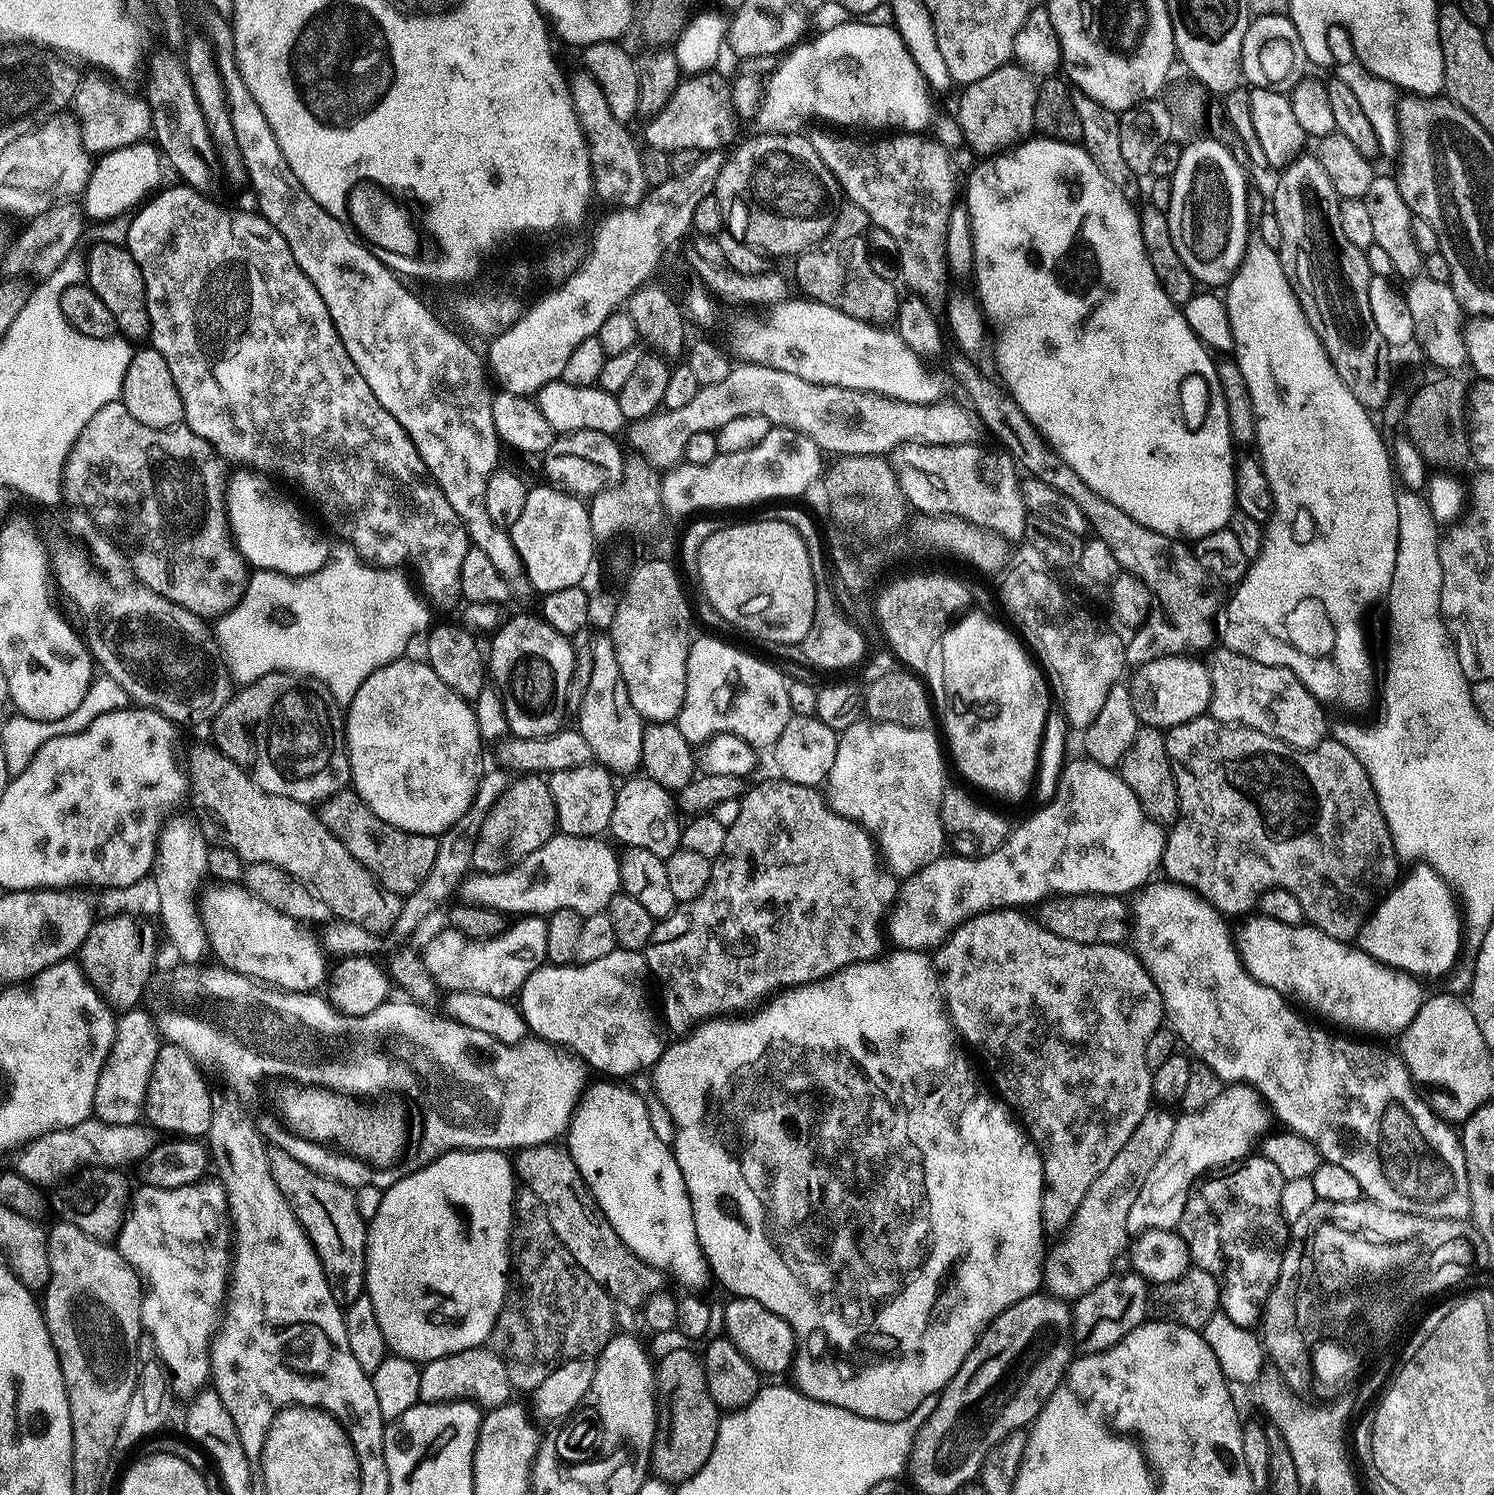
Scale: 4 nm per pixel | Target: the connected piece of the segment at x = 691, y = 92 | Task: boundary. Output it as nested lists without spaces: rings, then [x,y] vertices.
[[[692,74],[681,79],[670,99],[653,113],[644,128],[643,143],[669,154],[683,148],[698,148],[708,154],[723,142],[720,131],[724,128],[724,108],[720,105],[720,96],[712,85],[711,75]]]

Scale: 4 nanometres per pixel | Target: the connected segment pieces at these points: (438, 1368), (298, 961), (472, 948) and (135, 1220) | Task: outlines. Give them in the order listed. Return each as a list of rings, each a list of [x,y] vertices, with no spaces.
[[[488,1346],[430,1360],[420,1368],[420,1400],[426,1404],[442,1404],[445,1400],[471,1400],[481,1409],[491,1410],[499,1404],[509,1403],[513,1399],[512,1395],[514,1389],[510,1374],[506,1374],[502,1358]]]
[[[212,886],[205,893],[202,902],[202,914],[205,918],[205,928],[209,932],[211,953],[217,956],[219,963],[243,976],[257,981],[269,988],[281,992],[310,992],[315,993],[316,988],[325,983],[330,972],[329,957],[326,949],[318,939],[311,927],[300,921],[282,914],[282,910],[274,910],[274,906],[266,906],[262,898],[250,894],[243,886]]]
[[[528,914],[517,924],[509,923],[504,931],[490,940],[469,940],[460,932],[443,930],[429,942],[422,957],[426,971],[434,983],[448,992],[470,990],[478,994],[490,994],[494,998],[512,998],[521,986],[534,974],[536,968],[547,961],[547,919],[540,914]]]
[[[212,1178],[177,1188],[159,1188],[149,1183],[143,1187],[131,1193],[130,1207],[114,1244],[122,1259],[140,1277],[140,1322],[170,1377],[171,1391],[177,1397],[192,1398],[209,1383],[212,1375],[212,1345],[217,1339],[230,1292],[234,1223],[228,1210],[228,1195],[223,1184]]]

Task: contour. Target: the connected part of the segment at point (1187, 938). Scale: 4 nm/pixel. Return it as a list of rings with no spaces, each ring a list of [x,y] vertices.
[[[1171,882],[1163,883],[1153,883],[1151,886],[1145,887],[1135,897],[1137,900],[1136,908],[1134,904],[1134,940],[1136,936],[1137,944],[1134,945],[1134,951],[1144,963],[1144,969],[1150,974],[1154,986],[1158,986],[1158,990],[1162,994],[1162,1002],[1164,1003],[1167,1019],[1170,1021],[1170,1027],[1176,1033],[1179,1043],[1183,1047],[1185,1044],[1189,1048],[1187,1051],[1199,1063],[1206,1065],[1210,1070],[1214,1070],[1214,1074],[1218,1074],[1218,1078],[1225,1085],[1244,1085],[1255,1089],[1259,1093],[1261,1101],[1270,1109],[1271,1115],[1275,1119],[1277,1116],[1284,1123],[1281,1125],[1287,1131],[1308,1139],[1327,1163],[1334,1166],[1342,1166],[1343,1169],[1347,1170],[1354,1177],[1355,1181],[1358,1182],[1361,1193],[1367,1199],[1389,1207],[1390,1210],[1431,1212],[1432,1214],[1442,1214],[1450,1210],[1468,1210],[1471,1212],[1470,1182],[1466,1178],[1466,1158],[1464,1157],[1464,1148],[1460,1144],[1457,1129],[1452,1129],[1455,1127],[1449,1121],[1437,1116],[1431,1104],[1422,1095],[1416,1081],[1408,1073],[1408,1068],[1404,1065],[1404,1058],[1399,1051],[1392,1049],[1391,1052],[1390,1049],[1379,1048],[1376,1044],[1343,1044],[1340,1040],[1331,1040],[1322,1029],[1315,1028],[1312,1024],[1307,1024],[1299,1016],[1301,1013],[1289,1001],[1279,996],[1274,990],[1270,990],[1270,986],[1259,984],[1245,970],[1244,963],[1240,960],[1240,954],[1236,951],[1236,941],[1233,933],[1228,933],[1229,921],[1225,917],[1221,916],[1216,909],[1210,907],[1203,898],[1188,889],[1183,889]]]

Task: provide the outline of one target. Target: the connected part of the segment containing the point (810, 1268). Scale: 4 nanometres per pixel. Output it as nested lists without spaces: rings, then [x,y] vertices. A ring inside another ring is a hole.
[[[896,950],[894,952],[893,956],[886,960],[884,960],[885,958],[877,958],[867,960],[862,964],[851,964],[824,980],[815,980],[812,984],[804,984],[801,988],[785,991],[771,1001],[771,1003],[773,1002],[772,1008],[766,1008],[762,1012],[757,1011],[754,1014],[757,1014],[757,1016],[750,1020],[744,1020],[748,1018],[717,1018],[705,1022],[699,1025],[687,1038],[679,1039],[673,1048],[672,1045],[665,1047],[654,1069],[654,1075],[656,1075],[654,1092],[655,1095],[660,1097],[661,1102],[668,1107],[672,1115],[672,1121],[676,1127],[676,1139],[674,1141],[676,1156],[671,1152],[673,1149],[670,1145],[662,1142],[662,1138],[658,1138],[658,1134],[654,1134],[654,1126],[650,1124],[647,1099],[643,1095],[640,1097],[634,1089],[627,1088],[624,1085],[627,1083],[613,1082],[608,1078],[601,1079],[601,1084],[589,1083],[585,1087],[576,1102],[576,1108],[572,1112],[566,1129],[566,1137],[568,1136],[566,1147],[568,1153],[572,1156],[572,1161],[576,1163],[586,1186],[594,1194],[602,1214],[606,1214],[610,1226],[614,1226],[618,1238],[622,1238],[622,1242],[631,1252],[638,1258],[645,1260],[650,1266],[659,1268],[668,1274],[673,1272],[690,1287],[687,1288],[690,1290],[700,1290],[700,1287],[703,1286],[704,1279],[708,1276],[709,1264],[712,1267],[713,1274],[720,1279],[721,1286],[729,1288],[729,1293],[732,1296],[745,1296],[746,1298],[754,1298],[754,1302],[762,1302],[762,1306],[766,1306],[766,1310],[774,1310],[774,1314],[778,1314],[778,1318],[782,1318],[792,1327],[792,1333],[796,1336],[795,1387],[823,1404],[845,1408],[862,1418],[881,1420],[891,1424],[896,1420],[905,1420],[927,1396],[936,1396],[944,1391],[944,1388],[950,1382],[950,1378],[954,1378],[954,1374],[958,1374],[962,1362],[966,1362],[970,1350],[976,1345],[981,1332],[991,1324],[992,1319],[998,1314],[1002,1314],[1010,1306],[1014,1306],[1014,1302],[1018,1302],[1027,1296],[1035,1296],[1041,1291],[1040,1236],[1042,1237],[1042,1221],[1040,1211],[1044,1197],[1044,1163],[1040,1157],[1040,1149],[1032,1143],[1028,1133],[1014,1119],[1013,1113],[991,1091],[989,1091],[990,1093],[984,1092],[979,1078],[976,1077],[975,1070],[972,1069],[971,1062],[964,1057],[963,1050],[959,1048],[961,1045],[958,1043],[958,1037],[946,1015],[945,1005],[942,1003],[942,993],[933,961],[929,957],[927,960],[924,957],[927,955],[923,951]]]

